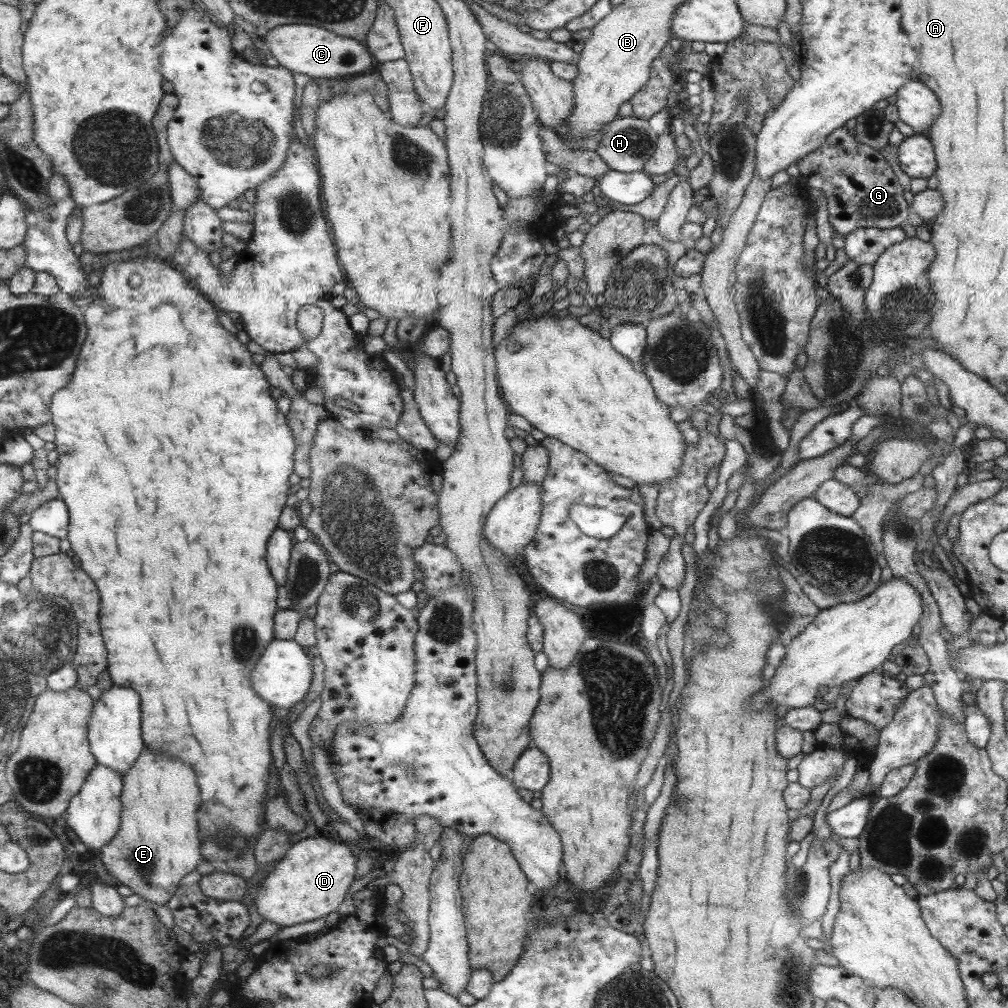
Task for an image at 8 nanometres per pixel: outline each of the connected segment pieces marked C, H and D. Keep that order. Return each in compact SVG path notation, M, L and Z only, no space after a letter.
M284 24L273 27L263 32L261 40L267 47L267 52L279 65L310 78L335 79L345 74L362 74L373 62L371 56L367 58L363 42L359 44L352 37L343 38L328 29L308 24Z
M616 114L608 123L605 123L599 131L599 142L595 152L601 160L615 172L641 171L642 166L655 152L656 132L649 126L648 121L630 116Z
M306 837L293 843L285 856L260 883L253 904L259 916L279 926L293 926L337 910L355 876L353 852L329 838Z

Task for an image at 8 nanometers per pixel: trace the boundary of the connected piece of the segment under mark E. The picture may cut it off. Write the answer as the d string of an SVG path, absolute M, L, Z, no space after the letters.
M149 749L141 752L140 759L133 763L131 769L123 778L121 791L121 828L117 836L101 849L102 862L106 870L121 885L127 886L133 894L137 894L146 902L155 906L166 906L177 890L181 878L193 871L203 860L200 855L199 840L197 840L197 810L200 810L199 790L195 786L195 774L191 766L169 760L165 756L157 756Z

